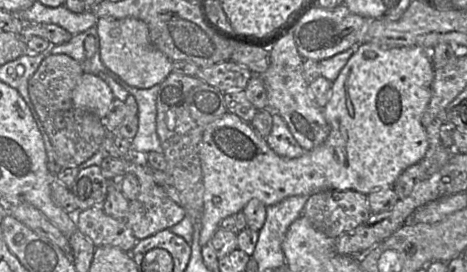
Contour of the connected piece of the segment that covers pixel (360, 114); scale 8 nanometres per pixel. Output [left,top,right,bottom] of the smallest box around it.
[199,42,434,247]

